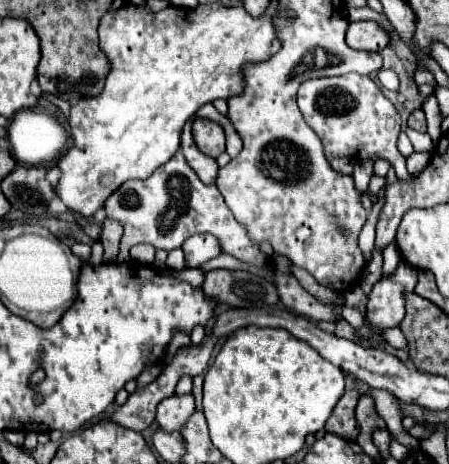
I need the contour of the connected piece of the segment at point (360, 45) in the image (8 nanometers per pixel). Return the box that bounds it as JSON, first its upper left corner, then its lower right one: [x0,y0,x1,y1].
[345,21,389,51]

